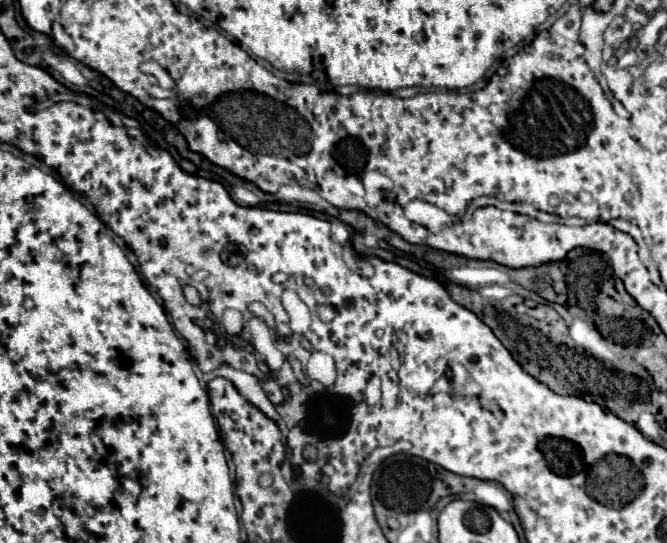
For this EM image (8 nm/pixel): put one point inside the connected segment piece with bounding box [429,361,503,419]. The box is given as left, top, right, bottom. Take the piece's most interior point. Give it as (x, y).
(459, 382)

